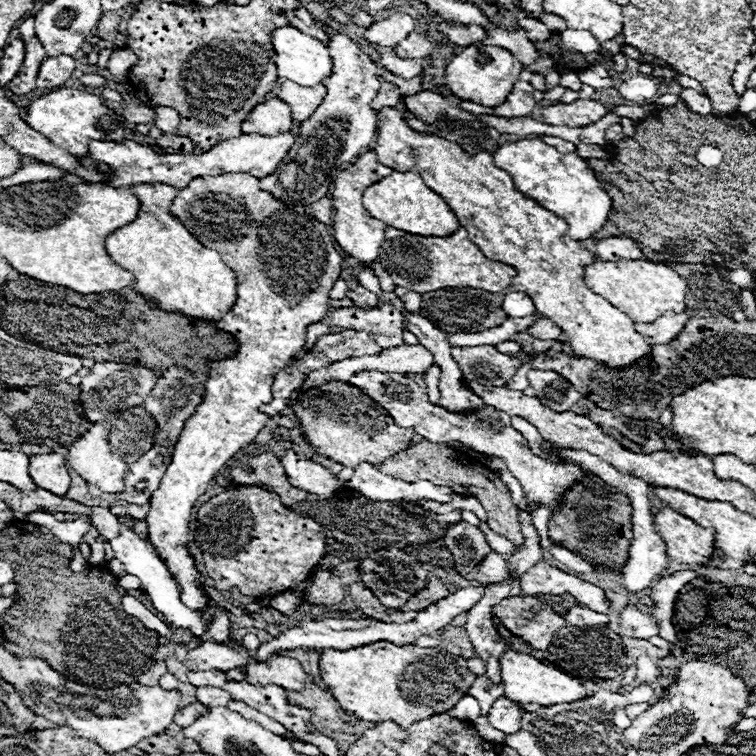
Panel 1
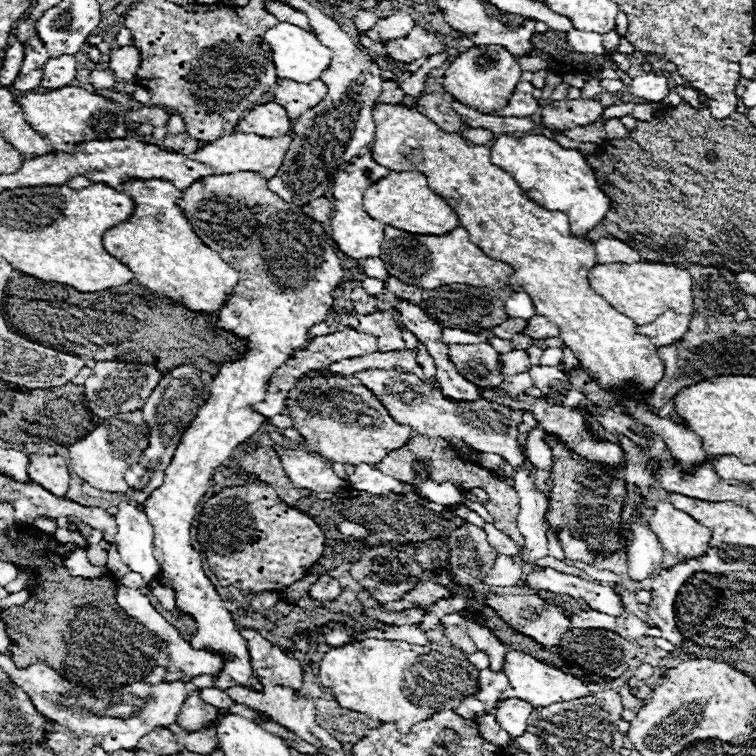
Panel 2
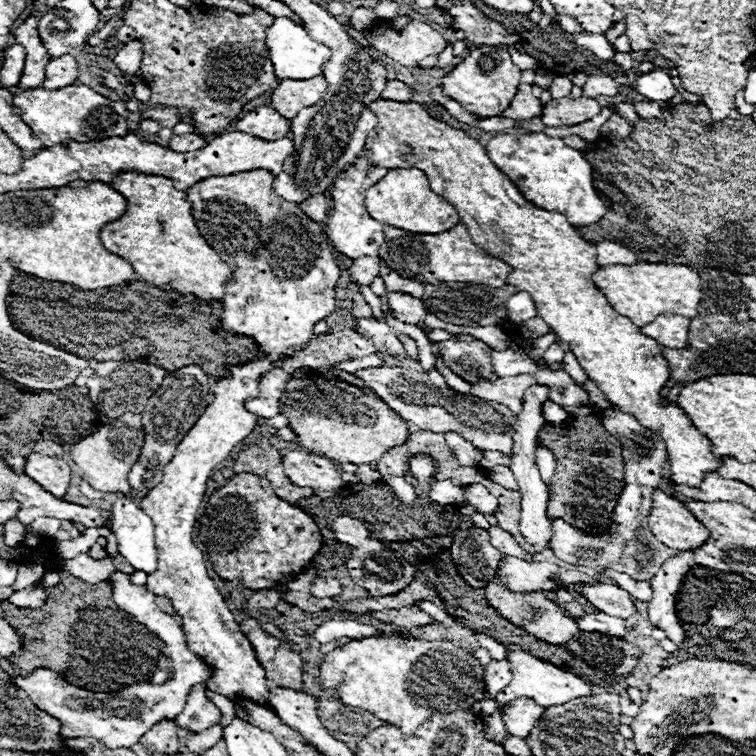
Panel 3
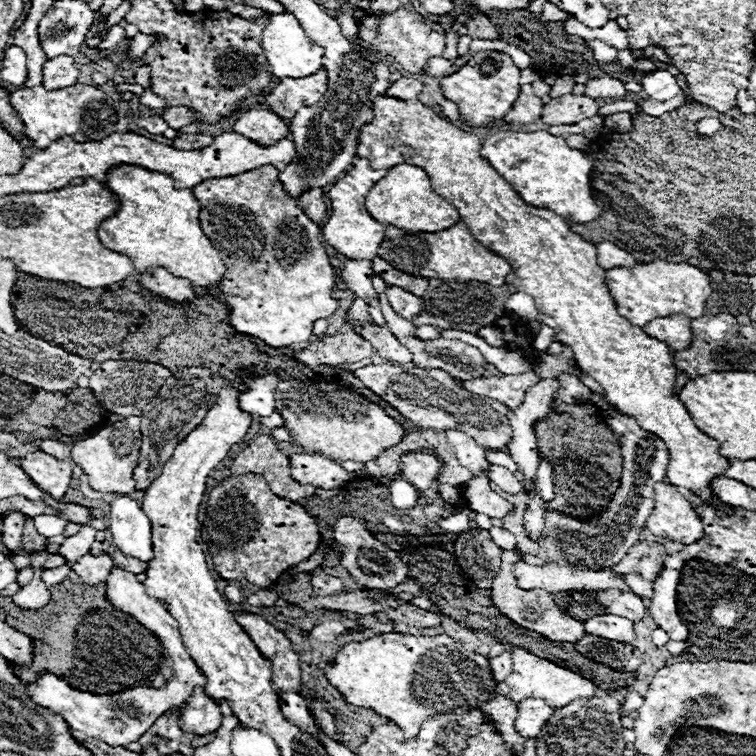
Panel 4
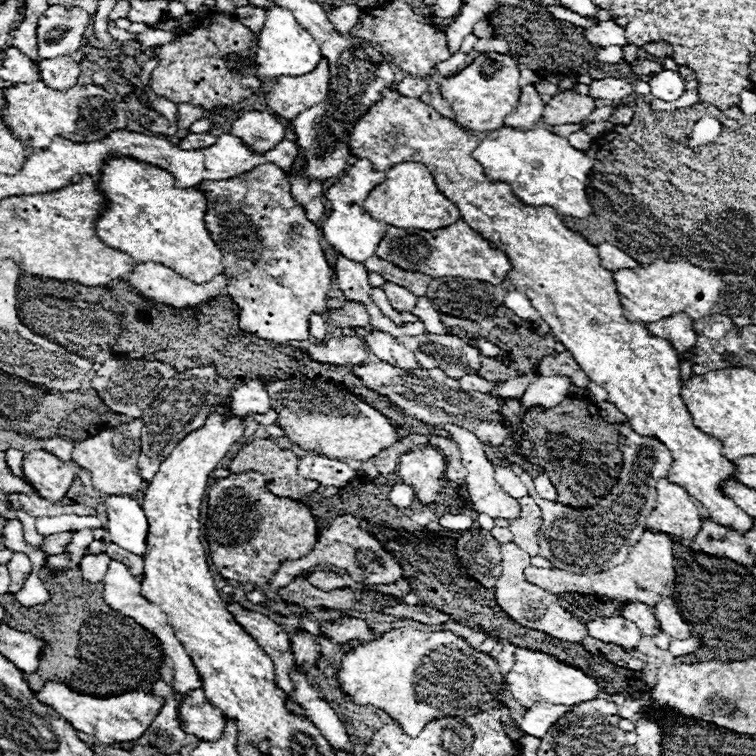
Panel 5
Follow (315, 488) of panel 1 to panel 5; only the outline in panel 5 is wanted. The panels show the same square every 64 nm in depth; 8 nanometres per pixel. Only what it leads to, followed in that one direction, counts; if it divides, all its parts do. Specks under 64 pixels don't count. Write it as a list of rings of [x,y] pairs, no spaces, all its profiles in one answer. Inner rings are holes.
[[[314,452],[300,458],[300,462],[298,462],[298,474],[300,474],[302,478],[316,480],[318,484],[322,484],[322,486],[326,486],[326,488],[328,488],[328,486],[342,488],[342,486],[346,486],[350,480],[356,478],[356,470],[348,468],[344,462],[332,460],[332,458],[314,454]]]

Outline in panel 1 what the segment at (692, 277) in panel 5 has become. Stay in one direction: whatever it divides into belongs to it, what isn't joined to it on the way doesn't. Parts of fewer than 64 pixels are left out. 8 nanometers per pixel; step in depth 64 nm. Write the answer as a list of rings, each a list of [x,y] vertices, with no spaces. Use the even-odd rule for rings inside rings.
[[[596,260],[584,268],[584,280],[592,292],[598,292],[602,298],[610,300],[610,304],[614,304],[620,312],[626,312],[634,322],[652,322],[668,310],[678,314],[686,310],[686,280],[666,264],[656,264],[650,260]]]

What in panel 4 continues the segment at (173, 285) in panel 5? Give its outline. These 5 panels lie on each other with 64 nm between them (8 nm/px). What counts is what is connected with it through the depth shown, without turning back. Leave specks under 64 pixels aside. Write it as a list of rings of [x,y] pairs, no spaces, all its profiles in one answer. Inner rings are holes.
[[[160,268],[154,274],[140,274],[138,282],[150,292],[176,302],[186,302],[190,298],[198,298],[206,294],[202,288],[192,288],[188,280],[170,276],[166,270],[160,270]]]

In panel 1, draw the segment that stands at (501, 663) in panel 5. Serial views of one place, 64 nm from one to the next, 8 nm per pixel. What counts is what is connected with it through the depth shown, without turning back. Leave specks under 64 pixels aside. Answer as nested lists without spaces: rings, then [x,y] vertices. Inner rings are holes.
[[[478,676],[478,678],[472,682],[470,690],[468,690],[468,694],[474,696],[480,706],[484,706],[484,714],[490,710],[490,704],[492,704],[498,696],[502,696],[502,692],[504,692],[502,684],[500,684],[500,686],[494,686],[494,684],[490,684],[490,682],[486,680],[486,676]]]

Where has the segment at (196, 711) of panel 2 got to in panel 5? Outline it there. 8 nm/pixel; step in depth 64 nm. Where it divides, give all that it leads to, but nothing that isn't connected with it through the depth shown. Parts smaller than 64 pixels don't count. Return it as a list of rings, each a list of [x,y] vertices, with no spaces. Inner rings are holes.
[[[194,690],[180,702],[180,722],[186,734],[194,734],[202,740],[218,740],[226,718],[208,702],[202,690]]]

